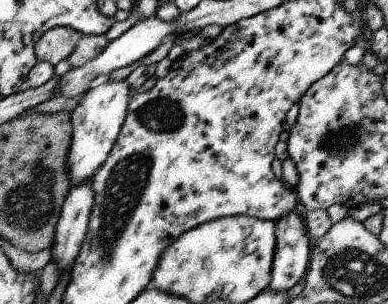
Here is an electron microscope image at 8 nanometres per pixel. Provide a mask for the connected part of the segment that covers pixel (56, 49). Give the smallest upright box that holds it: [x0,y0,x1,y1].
[35,26,82,65]

